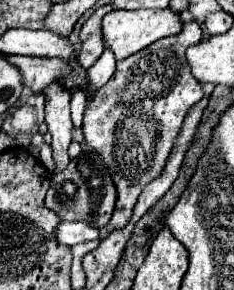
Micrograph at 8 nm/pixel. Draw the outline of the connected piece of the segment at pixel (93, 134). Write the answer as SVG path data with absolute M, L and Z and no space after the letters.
M185 23L179 35L159 39L159 43L153 43L147 51L139 51L139 55L117 63L115 75L87 103L83 117L85 143L103 157L119 193L105 235L121 229L131 219L139 193L163 173L187 111L203 97L203 87L191 75L185 59L185 49L197 45L201 37L203 31L199 23Z

